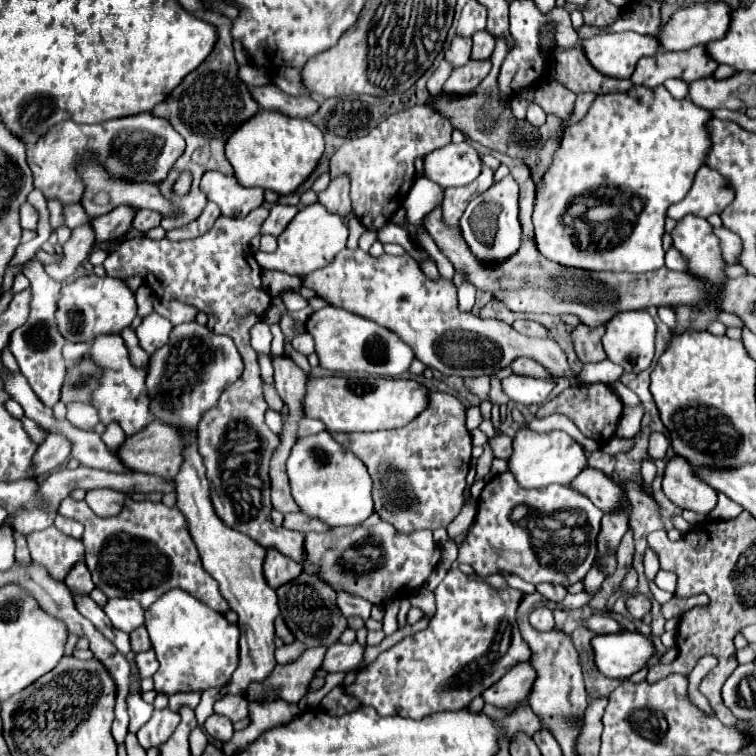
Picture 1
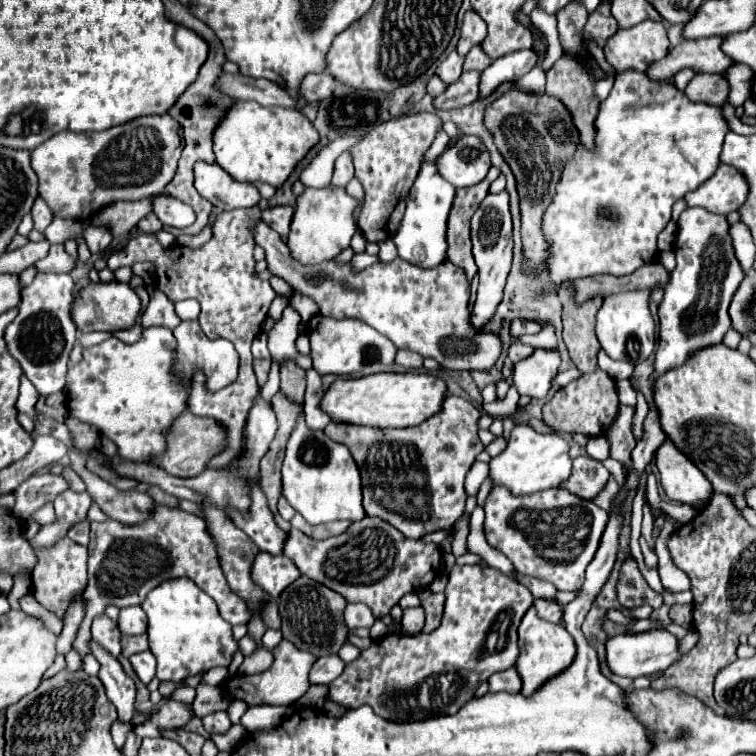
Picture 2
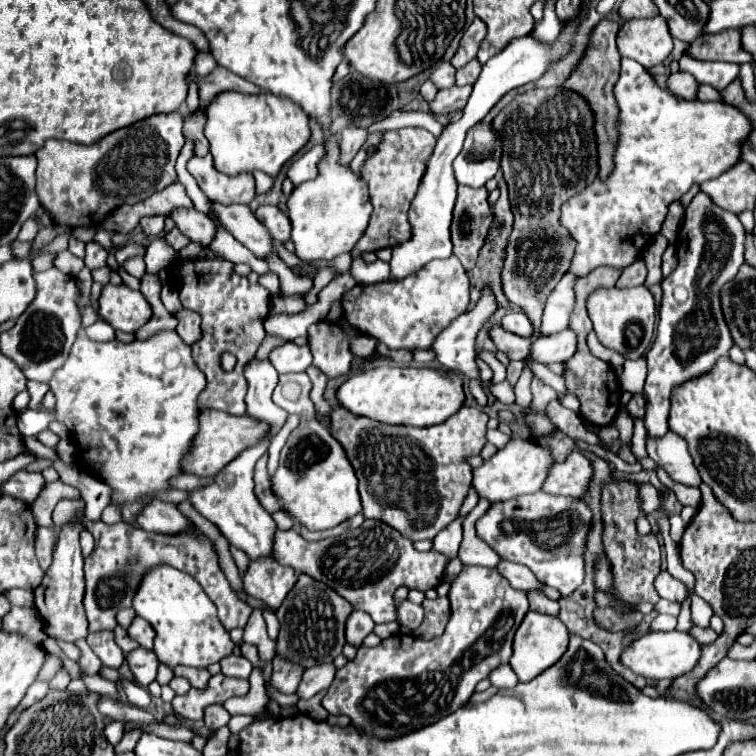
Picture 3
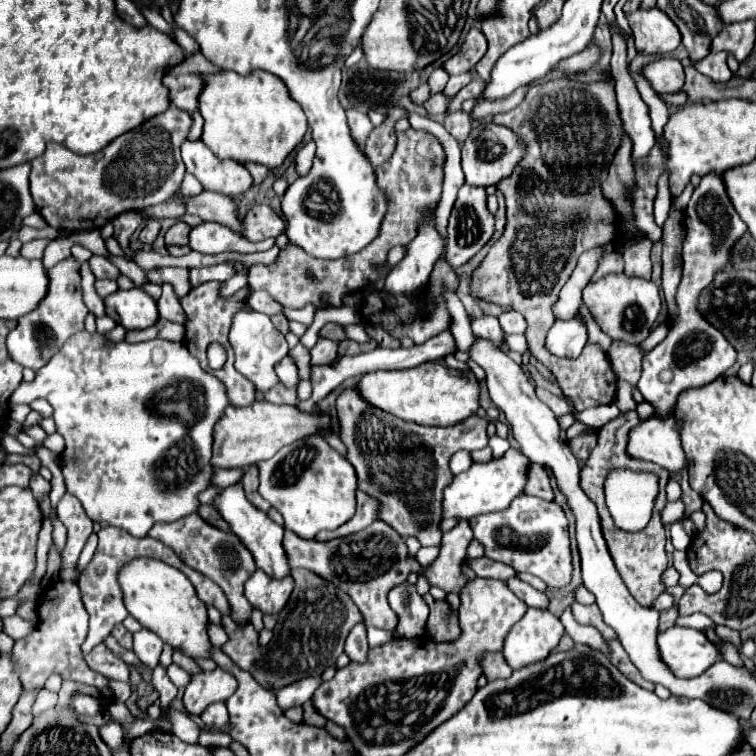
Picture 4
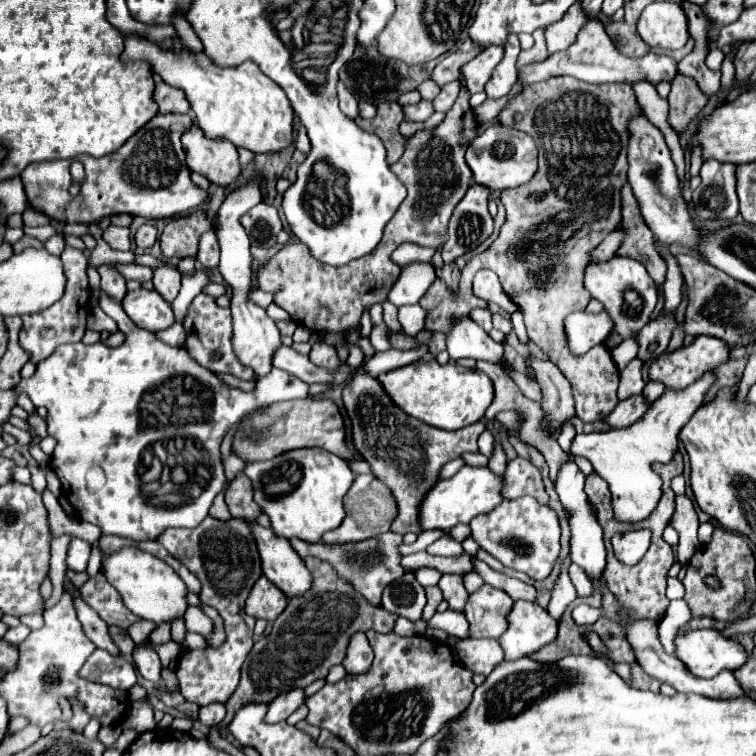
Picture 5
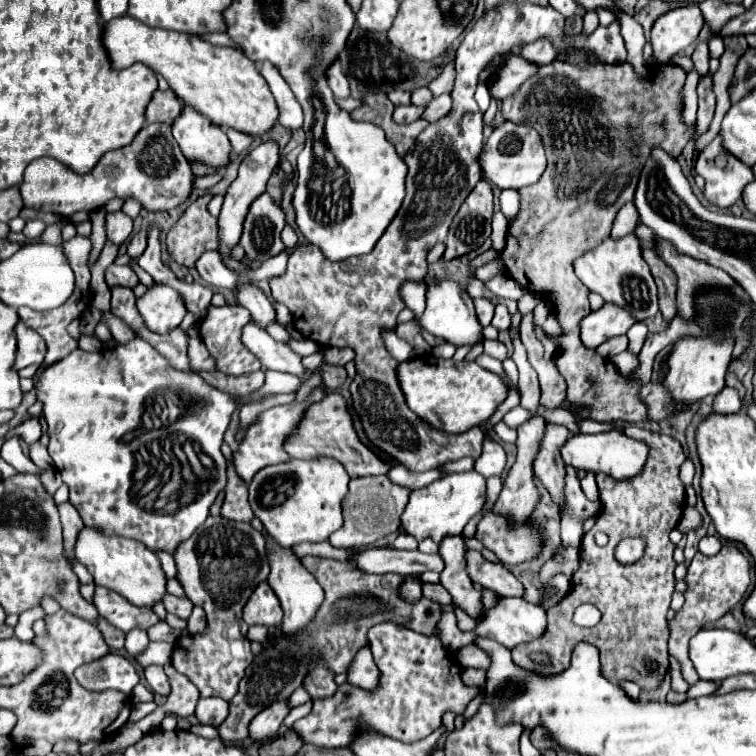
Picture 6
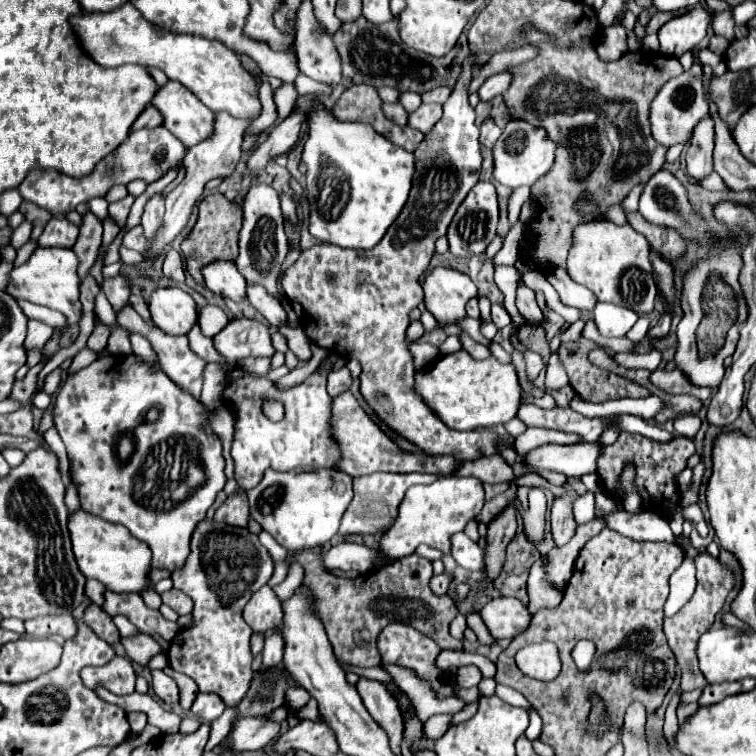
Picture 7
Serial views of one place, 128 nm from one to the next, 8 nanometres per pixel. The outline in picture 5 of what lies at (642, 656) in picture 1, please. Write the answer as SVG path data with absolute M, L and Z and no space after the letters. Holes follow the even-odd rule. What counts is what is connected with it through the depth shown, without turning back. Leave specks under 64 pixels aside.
M708 628L708 630L688 630L688 632L680 632L676 634L674 638L674 654L680 662L684 662L684 666L698 678L712 678L716 676L720 670L738 670L740 666L744 666L746 662L746 652L744 648L736 642L736 650L732 648L732 642L730 638L724 638L720 636L714 628Z

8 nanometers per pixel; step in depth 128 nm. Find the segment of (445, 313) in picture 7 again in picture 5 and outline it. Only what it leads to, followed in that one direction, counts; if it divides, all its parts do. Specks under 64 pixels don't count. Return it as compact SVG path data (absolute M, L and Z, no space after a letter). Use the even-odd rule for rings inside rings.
M418 304L402 306L398 310L398 320L408 336L416 336L420 330L424 330L424 318L426 318L426 312ZM460 318L454 324L454 330L448 332L448 354L452 360L458 356L468 356L474 360L486 360L490 364L498 364L508 378L512 378L510 364L504 362L502 344L494 342L474 320Z

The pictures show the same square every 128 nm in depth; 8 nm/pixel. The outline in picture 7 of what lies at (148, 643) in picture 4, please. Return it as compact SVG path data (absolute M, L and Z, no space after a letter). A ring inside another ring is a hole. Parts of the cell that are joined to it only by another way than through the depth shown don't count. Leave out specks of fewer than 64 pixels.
M152 670L152 690L166 704L178 702L178 686L170 676L164 674L164 670Z

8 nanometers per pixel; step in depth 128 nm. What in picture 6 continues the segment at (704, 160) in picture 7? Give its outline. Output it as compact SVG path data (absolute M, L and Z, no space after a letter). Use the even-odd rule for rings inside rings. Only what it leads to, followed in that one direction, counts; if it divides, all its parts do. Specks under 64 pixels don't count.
M712 74L702 76L698 82L698 120L696 120L696 136L706 132L712 116L714 116L714 90L712 90Z

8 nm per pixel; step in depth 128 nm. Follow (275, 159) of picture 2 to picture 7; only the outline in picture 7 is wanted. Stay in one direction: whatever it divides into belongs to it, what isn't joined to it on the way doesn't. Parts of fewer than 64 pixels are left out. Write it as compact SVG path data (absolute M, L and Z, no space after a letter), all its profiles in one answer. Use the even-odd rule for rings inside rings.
M130 2L120 6L116 12L84 12L84 20L76 20L76 28L80 28L84 48L88 48L92 60L100 66L116 68L122 64L140 64L146 68L160 68L170 80L180 82L194 96L198 96L214 114L228 112L230 116L244 120L256 120L262 114L256 78L244 70L236 52L218 40L158 30L154 24L144 20L144 16L140 16Z

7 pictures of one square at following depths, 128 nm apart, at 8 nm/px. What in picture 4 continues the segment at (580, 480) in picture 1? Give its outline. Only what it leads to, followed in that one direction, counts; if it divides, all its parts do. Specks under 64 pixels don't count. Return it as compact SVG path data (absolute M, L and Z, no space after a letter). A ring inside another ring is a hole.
M532 464L532 468L528 470L526 494L540 496L540 498L546 498L546 500L554 500L554 490L550 486L550 474L544 466Z

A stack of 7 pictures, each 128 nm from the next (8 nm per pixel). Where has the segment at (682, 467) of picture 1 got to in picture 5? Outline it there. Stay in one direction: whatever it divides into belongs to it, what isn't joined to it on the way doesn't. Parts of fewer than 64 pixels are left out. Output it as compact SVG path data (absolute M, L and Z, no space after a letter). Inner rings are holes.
M708 372L704 380L692 384L692 388L684 392L668 392L648 408L648 412L636 420L632 426L622 430L608 430L608 432L594 432L594 434L578 434L572 440L570 454L584 456L592 462L594 470L608 482L612 508L618 522L634 524L646 520L656 508L662 494L662 480L653 471L652 462L670 462L678 452L678 432L684 424L694 416L696 408L704 402L706 390L714 382L714 374Z

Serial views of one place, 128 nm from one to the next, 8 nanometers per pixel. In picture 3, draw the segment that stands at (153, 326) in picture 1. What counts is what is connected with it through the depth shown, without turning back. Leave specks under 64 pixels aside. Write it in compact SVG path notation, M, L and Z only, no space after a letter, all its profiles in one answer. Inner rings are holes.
M160 330L146 340L134 340L130 344L122 344L120 340L102 344L78 336L66 364L56 370L56 376L50 380L50 390L58 400L56 412L28 408L18 415L17 426L22 437L26 438L47 429L52 421L64 422L84 464L96 468L100 480L114 490L112 502L122 504L124 520L134 524L134 516L144 504L148 504L148 500L152 500L152 494L156 490L168 490L168 480L182 472L180 460L188 452L198 428L196 400L200 390L204 390L204 384L204 374L196 368L190 356L190 346L180 340L176 330Z

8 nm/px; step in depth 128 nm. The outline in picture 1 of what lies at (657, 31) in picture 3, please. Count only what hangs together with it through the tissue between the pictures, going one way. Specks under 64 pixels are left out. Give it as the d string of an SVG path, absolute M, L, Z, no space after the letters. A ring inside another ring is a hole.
M636 32L607 33L582 42L588 62L610 78L630 78L636 62L642 56L656 54L658 48L660 44L656 38Z

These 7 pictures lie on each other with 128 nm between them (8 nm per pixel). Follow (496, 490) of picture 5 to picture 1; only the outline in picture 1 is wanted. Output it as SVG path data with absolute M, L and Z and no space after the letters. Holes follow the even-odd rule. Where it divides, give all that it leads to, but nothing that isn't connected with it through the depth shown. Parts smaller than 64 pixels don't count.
M520 428L514 438L514 454L510 456L508 468L516 476L518 484L524 488L542 488L548 484L568 484L572 482L584 468L588 466L588 458L584 446L578 444L566 432L554 430L546 434L532 432L530 428Z

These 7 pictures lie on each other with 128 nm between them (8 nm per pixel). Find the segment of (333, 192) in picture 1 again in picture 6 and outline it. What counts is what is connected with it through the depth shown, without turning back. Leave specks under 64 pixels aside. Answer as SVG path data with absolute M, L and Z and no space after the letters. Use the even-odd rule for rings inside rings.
M334 62L328 70L328 84L334 92L336 98L350 98L350 88L348 88L348 80L344 76L344 72L340 70L340 62Z

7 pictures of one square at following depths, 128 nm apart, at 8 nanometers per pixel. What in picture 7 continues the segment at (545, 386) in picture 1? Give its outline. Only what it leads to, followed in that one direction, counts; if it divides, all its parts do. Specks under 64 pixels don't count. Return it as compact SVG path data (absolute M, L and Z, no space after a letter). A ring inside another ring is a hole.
M602 302L596 304L592 316L594 316L594 322L596 322L598 332L602 336L608 336L608 338L626 336L626 332L638 320L638 316L632 310L616 304L602 304Z

